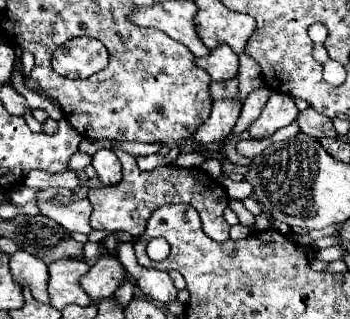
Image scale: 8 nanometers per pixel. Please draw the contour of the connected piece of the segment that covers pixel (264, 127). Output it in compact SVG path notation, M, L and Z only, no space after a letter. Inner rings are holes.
M273 91L273 95L269 97L267 105L261 111L261 115L257 117L257 121L253 121L249 125L247 131L253 139L267 139L277 129L281 129L281 127L289 125L291 121L295 121L297 115L299 115L299 109L297 109L295 101L289 95Z

